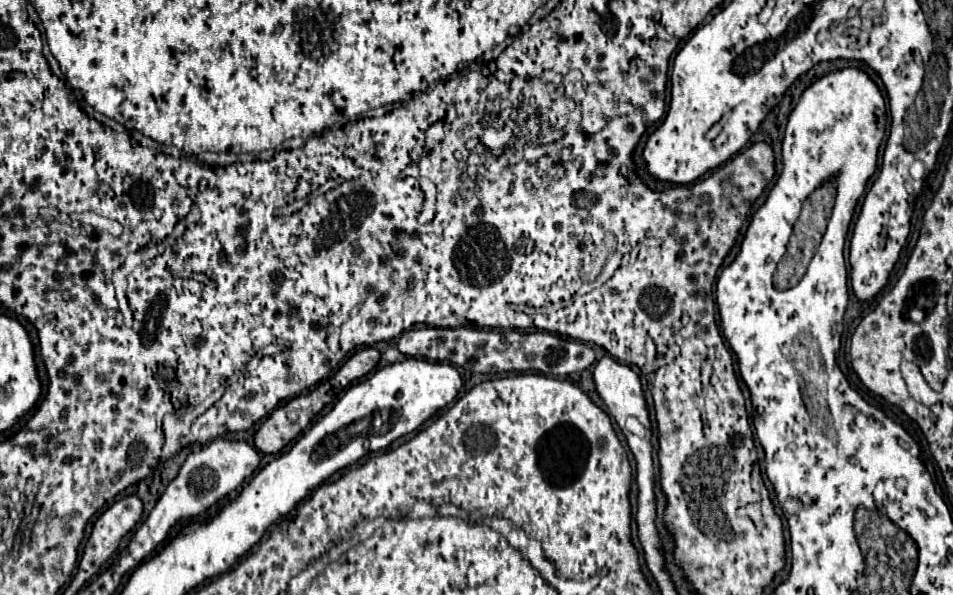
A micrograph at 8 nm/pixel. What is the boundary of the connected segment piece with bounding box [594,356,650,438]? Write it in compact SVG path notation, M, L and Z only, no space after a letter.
M604 356L594 368L594 384L600 398L608 406L608 414L618 422L626 438L630 434L624 428L628 416L636 416L646 428L650 428L640 378L636 372L632 372L630 366L620 364L610 356Z

